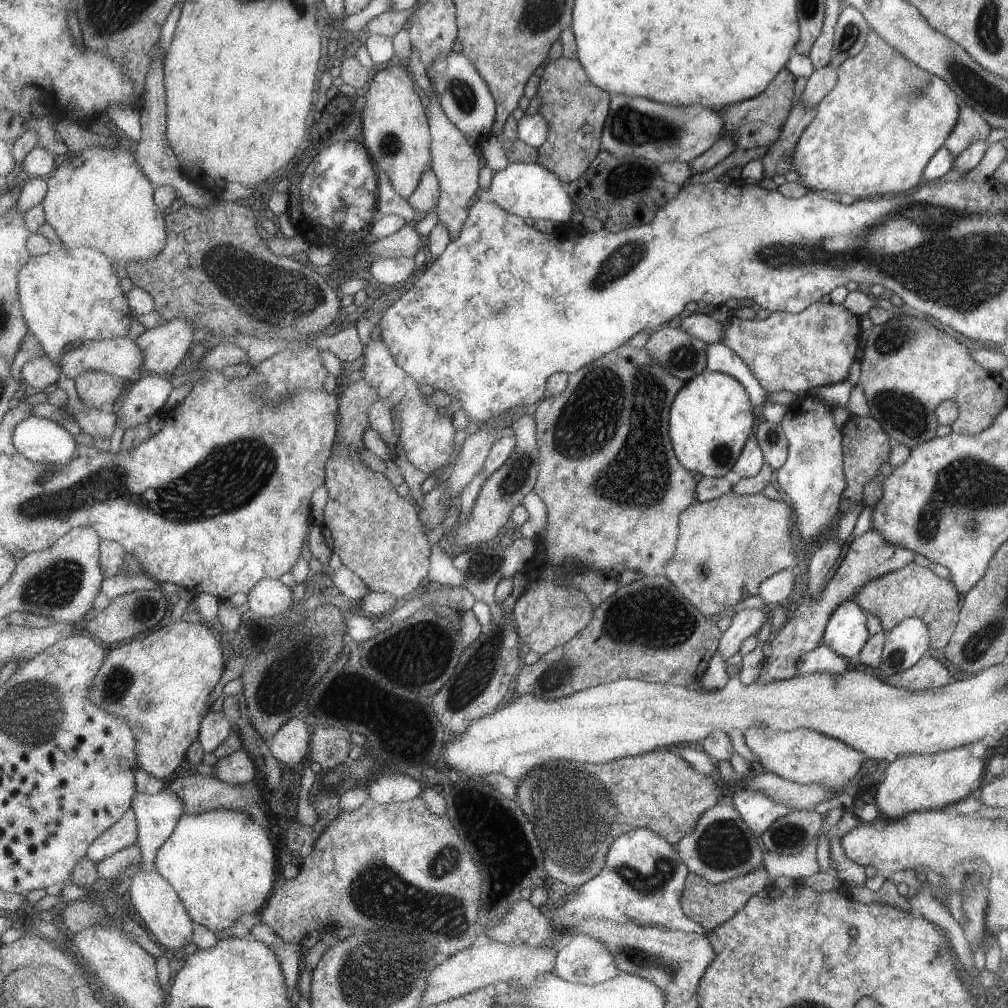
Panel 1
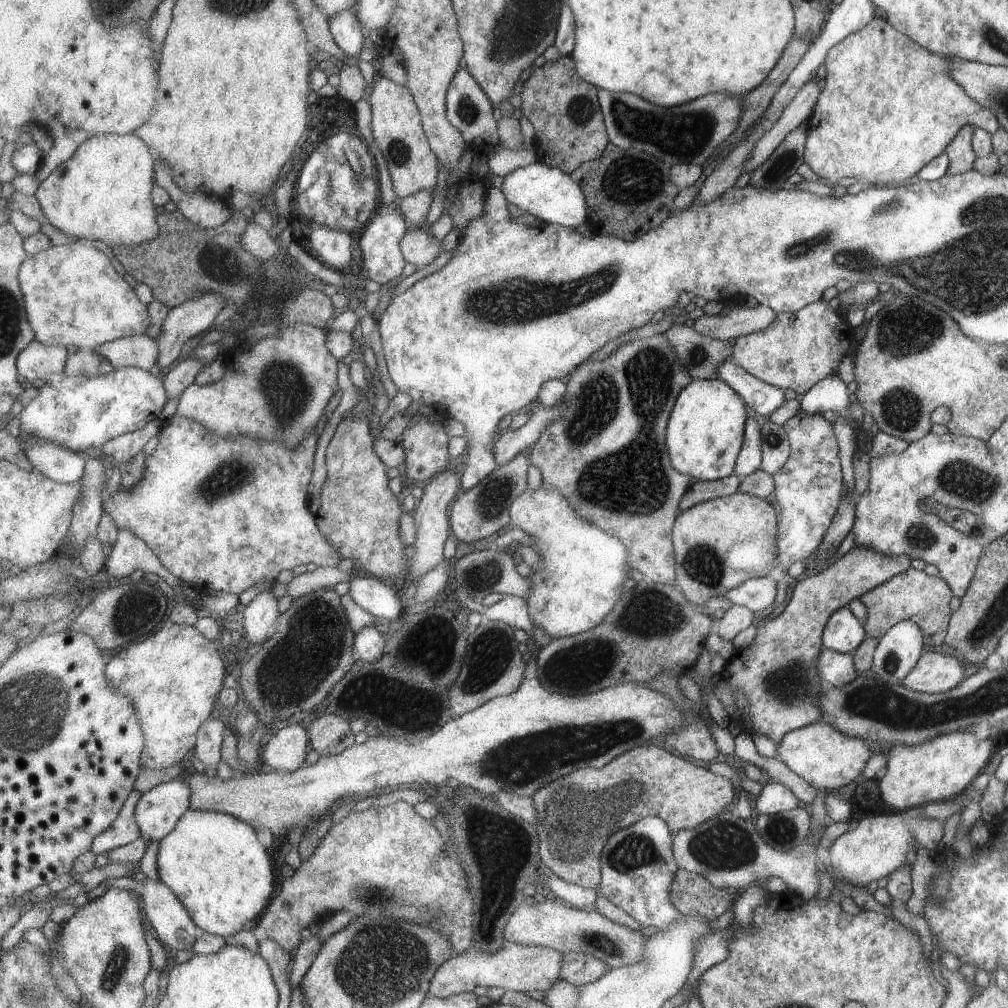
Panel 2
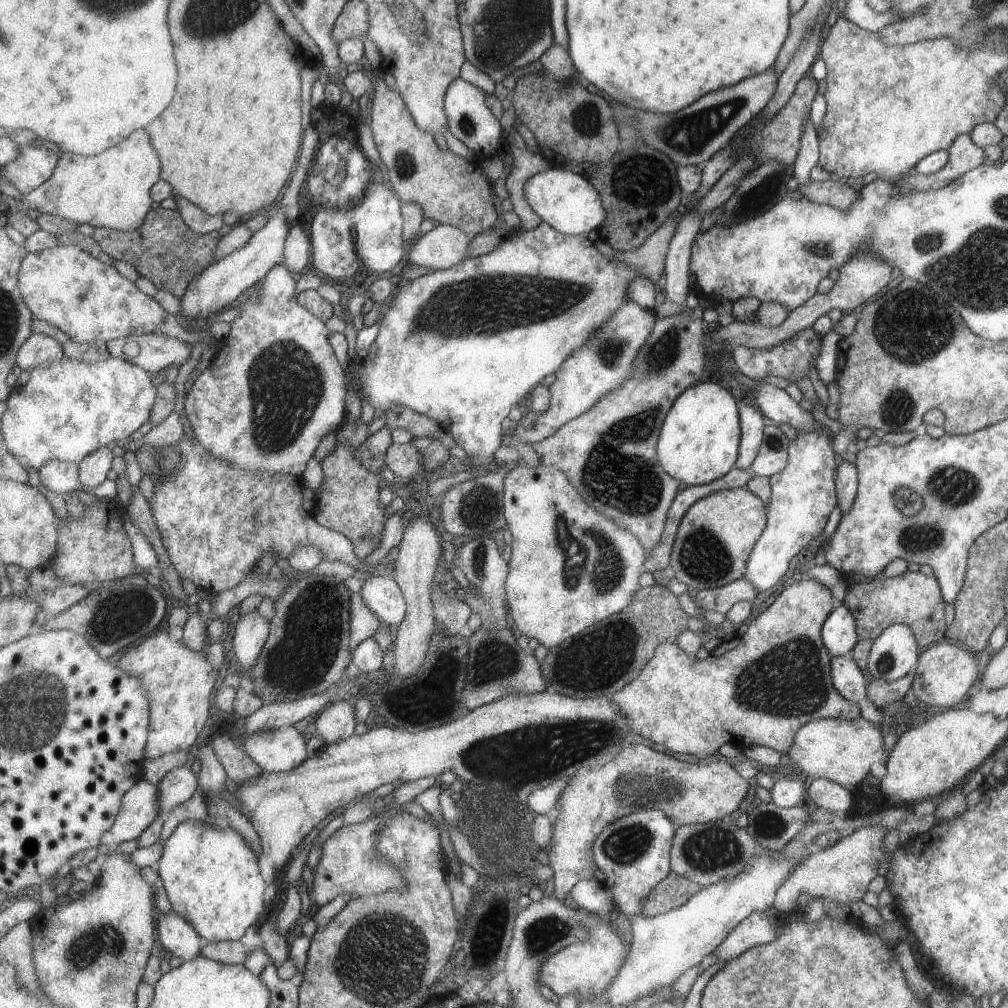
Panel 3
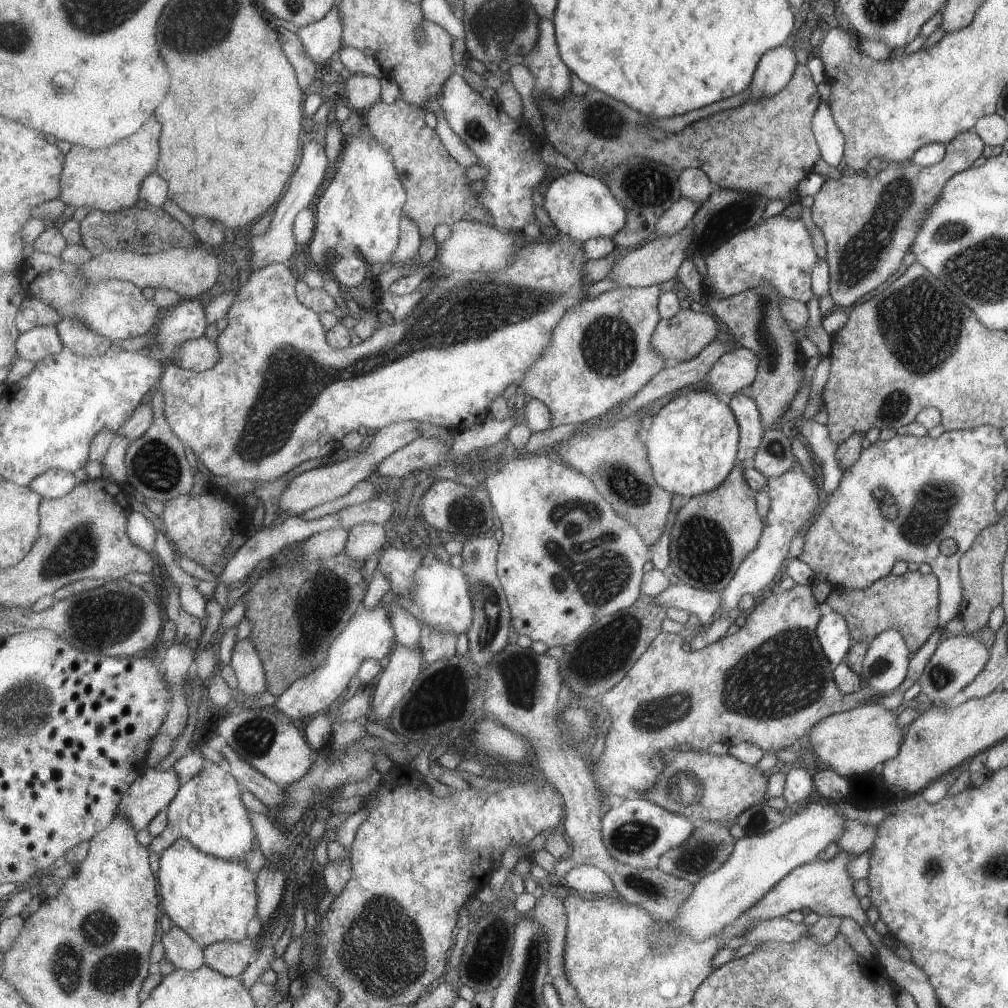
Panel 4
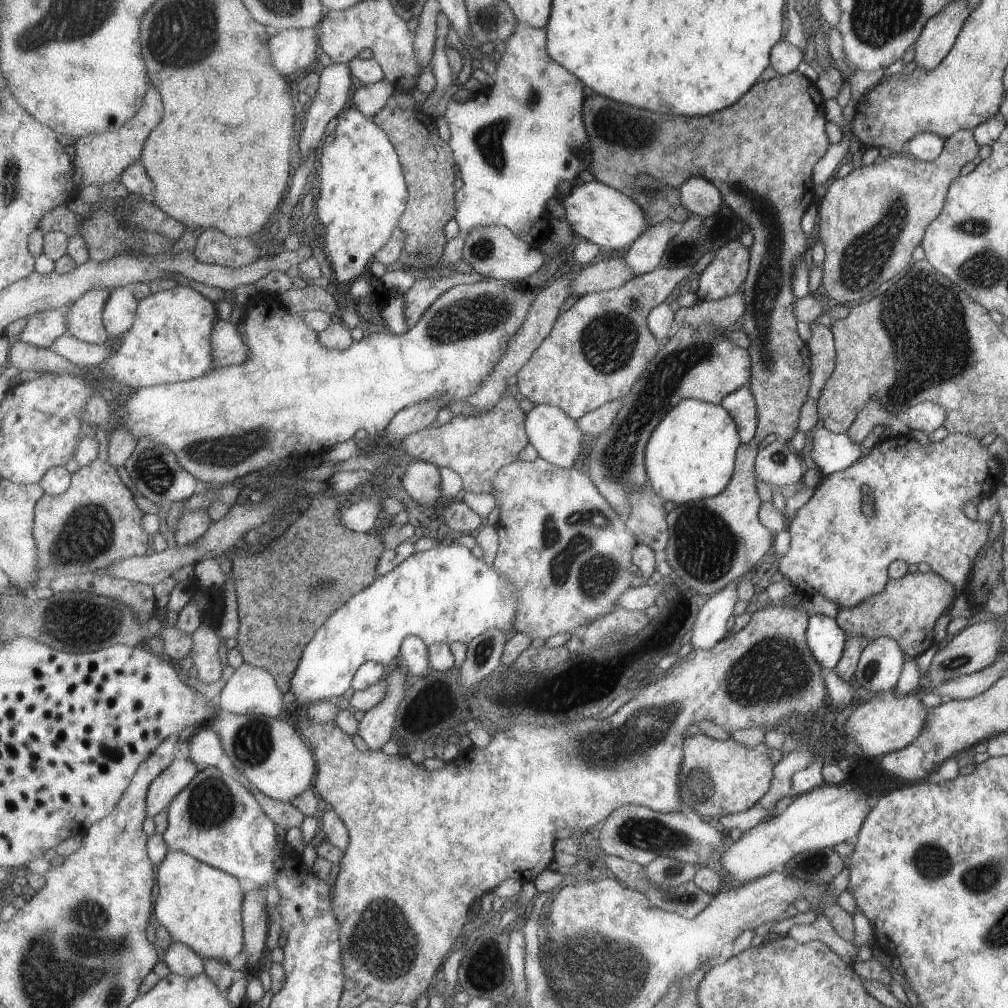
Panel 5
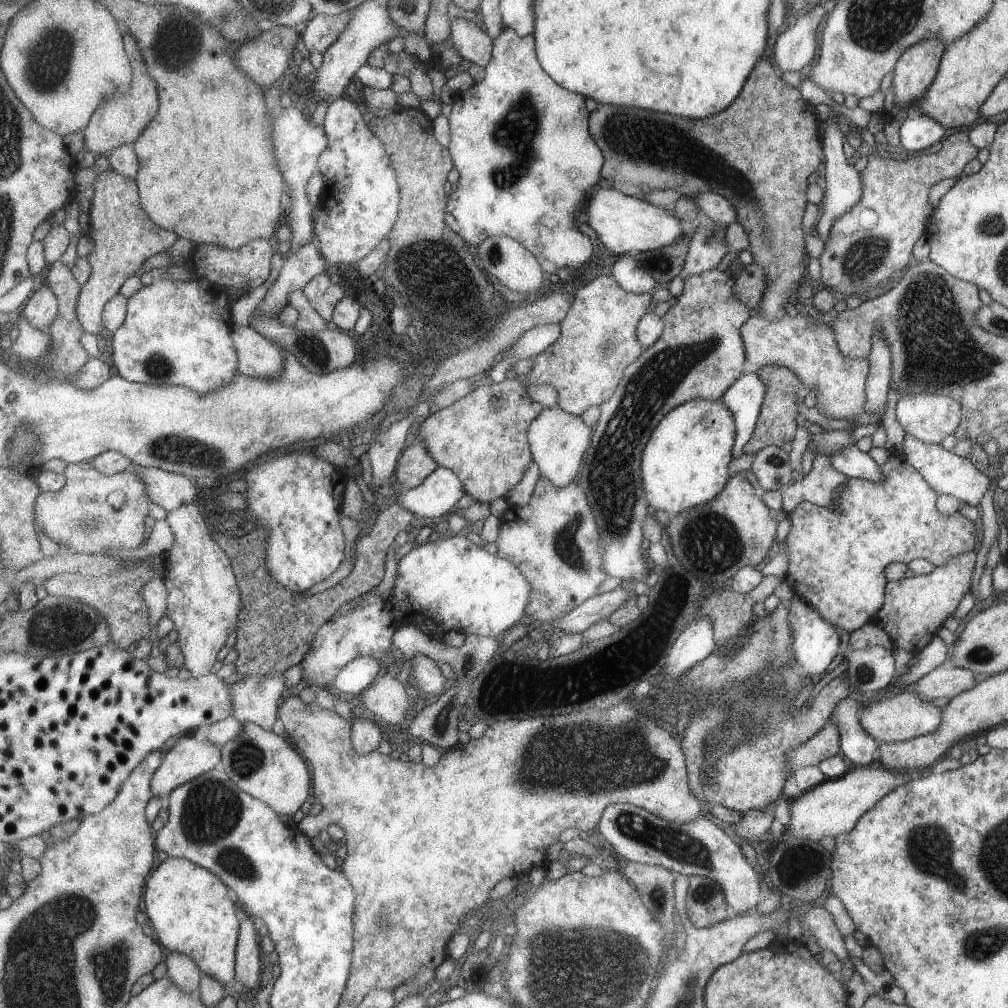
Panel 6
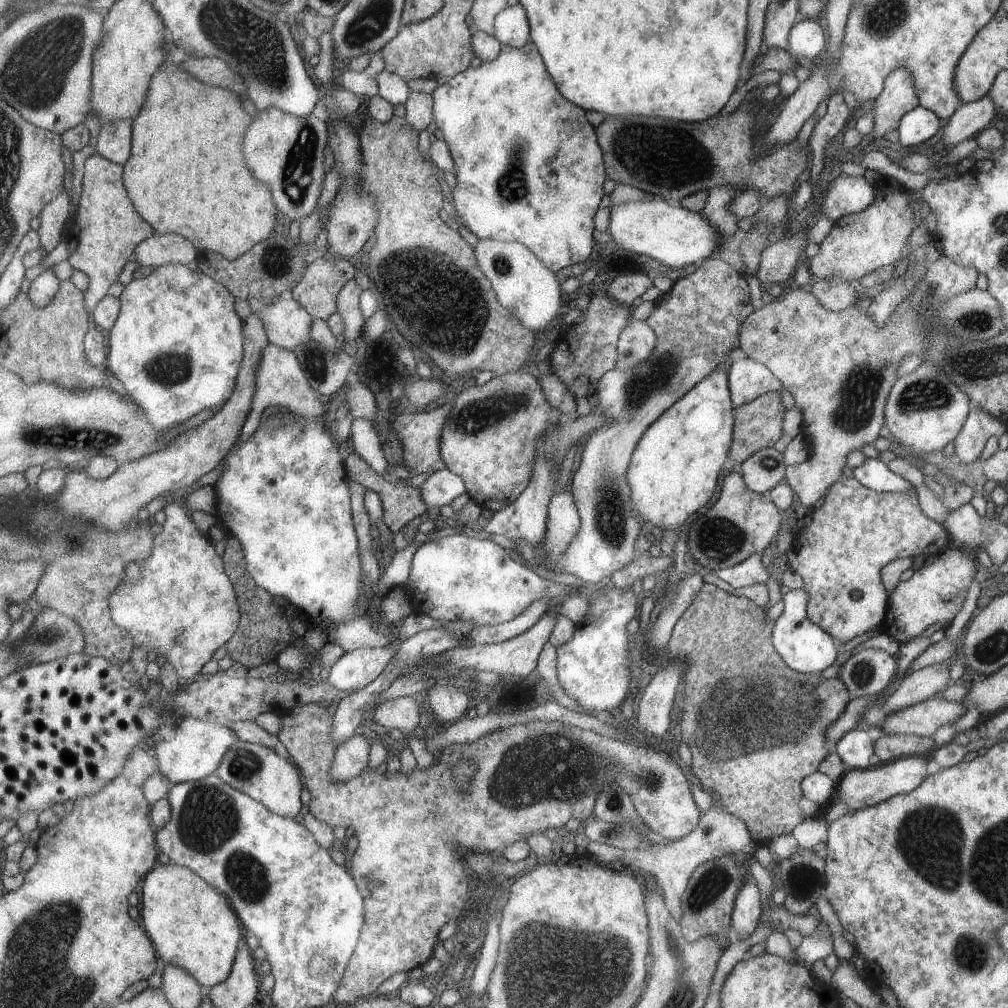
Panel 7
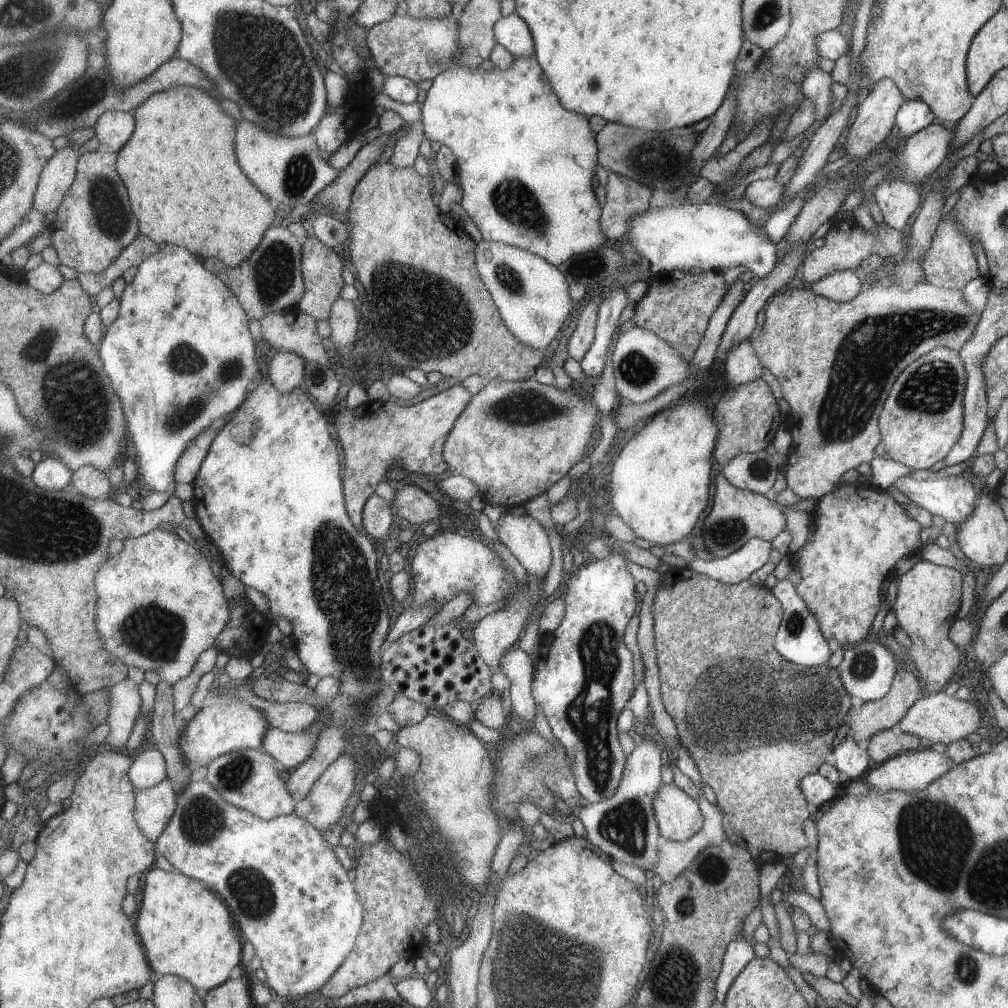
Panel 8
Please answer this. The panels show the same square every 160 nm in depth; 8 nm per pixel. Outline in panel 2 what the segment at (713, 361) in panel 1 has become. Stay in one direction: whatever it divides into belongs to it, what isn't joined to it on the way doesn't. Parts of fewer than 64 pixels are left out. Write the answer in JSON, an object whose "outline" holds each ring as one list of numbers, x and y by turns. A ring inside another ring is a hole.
{"outline":[[730,358,723,359,715,370,718,378,742,395,750,410,761,416,769,415,785,400,782,389,751,376]]}

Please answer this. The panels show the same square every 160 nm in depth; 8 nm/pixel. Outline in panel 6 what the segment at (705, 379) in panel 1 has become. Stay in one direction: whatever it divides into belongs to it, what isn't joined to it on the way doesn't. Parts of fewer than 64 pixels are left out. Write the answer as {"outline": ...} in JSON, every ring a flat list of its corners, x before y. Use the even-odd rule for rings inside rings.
{"outline":[[693,398,675,406,675,409,655,426,650,441,642,451,641,459,642,490,653,512,663,511,671,517,677,516,689,508,709,503,709,500,721,493,721,488,725,488,725,482,729,478,727,464,731,462,733,420,727,406,723,406,718,400]]}

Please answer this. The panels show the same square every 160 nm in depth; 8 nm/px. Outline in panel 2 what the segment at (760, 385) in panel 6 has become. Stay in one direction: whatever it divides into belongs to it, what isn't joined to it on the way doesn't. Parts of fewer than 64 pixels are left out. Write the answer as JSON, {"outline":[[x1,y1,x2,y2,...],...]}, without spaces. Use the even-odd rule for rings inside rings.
{"outline":[[748,418,746,434,743,437,742,449,739,450,738,462,734,465,733,474,746,477,760,468,761,465,761,428]]}

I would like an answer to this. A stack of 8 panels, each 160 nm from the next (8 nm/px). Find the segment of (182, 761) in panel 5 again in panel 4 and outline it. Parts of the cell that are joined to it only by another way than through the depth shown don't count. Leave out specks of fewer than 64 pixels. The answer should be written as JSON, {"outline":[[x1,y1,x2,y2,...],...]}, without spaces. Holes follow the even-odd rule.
{"outline":[[145,768,122,798,117,816,126,816,138,831,147,829,153,819,167,809,182,788,182,780,172,769]]}

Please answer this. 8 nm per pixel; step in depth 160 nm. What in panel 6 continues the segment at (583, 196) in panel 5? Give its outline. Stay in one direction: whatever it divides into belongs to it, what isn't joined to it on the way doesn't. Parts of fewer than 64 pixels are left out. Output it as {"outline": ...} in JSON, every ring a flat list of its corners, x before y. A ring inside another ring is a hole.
{"outline":[[597,188,584,211,587,215,586,224,597,235,596,242,601,242,606,250,619,256,662,249,663,246,671,246,671,242,679,242,679,238,685,237,680,219,672,211,636,199,634,195,619,192,617,188]]}

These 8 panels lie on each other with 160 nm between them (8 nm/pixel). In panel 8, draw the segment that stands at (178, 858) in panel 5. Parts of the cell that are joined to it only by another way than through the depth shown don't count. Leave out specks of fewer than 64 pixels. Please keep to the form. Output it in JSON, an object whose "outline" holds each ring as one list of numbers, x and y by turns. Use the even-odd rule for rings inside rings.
{"outline":[[154,867,145,878,146,887,141,899,141,908,136,930,155,976,177,975,208,993,222,986,242,969,241,956,244,942,230,908,201,881,179,872,166,872]]}

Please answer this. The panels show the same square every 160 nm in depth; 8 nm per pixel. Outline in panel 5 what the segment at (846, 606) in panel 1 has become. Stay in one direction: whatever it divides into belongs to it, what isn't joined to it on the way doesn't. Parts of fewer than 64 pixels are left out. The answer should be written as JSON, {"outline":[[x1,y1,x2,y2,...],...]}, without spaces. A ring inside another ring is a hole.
{"outline":[[811,616,806,629,806,644,821,668,833,668,842,658,846,645,845,632,834,618]]}

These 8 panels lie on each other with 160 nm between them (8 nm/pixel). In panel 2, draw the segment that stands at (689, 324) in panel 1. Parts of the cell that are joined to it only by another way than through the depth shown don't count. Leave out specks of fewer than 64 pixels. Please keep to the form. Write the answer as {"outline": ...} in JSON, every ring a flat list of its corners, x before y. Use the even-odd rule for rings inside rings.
{"outline":[[738,302,725,304,725,308,730,308,730,312,725,310,726,316,720,315,703,315,694,320,692,324,696,333,720,341,732,341,738,336,754,333,765,328,774,318,776,312,763,305,753,306,753,308,740,308]]}

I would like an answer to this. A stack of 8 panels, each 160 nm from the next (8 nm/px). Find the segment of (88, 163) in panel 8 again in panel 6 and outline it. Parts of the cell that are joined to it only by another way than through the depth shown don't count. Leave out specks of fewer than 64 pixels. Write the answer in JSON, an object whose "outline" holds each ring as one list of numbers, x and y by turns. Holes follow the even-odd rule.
{"outline":[[111,166,102,173,97,174,93,180,92,196,90,196,90,212,91,228,93,234,88,238,93,240,93,252,87,256,89,264,91,264,92,274,89,282,82,286,82,294,78,302,79,320,83,324,85,331,95,336,98,339,106,333,103,324,103,312,106,309,107,302,115,297,115,294,120,294,119,290,123,289,123,284,131,278,131,276,139,275,141,266,145,264,151,256,163,253,171,249,175,245,175,240,180,237,169,230,163,229,151,220,142,208,142,203,139,196,139,186,135,179,127,178,123,174,119,174]]}

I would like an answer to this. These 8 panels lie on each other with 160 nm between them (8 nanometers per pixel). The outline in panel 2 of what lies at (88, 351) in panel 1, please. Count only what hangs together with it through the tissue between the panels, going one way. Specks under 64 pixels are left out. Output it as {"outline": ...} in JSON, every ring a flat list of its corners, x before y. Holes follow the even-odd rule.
{"outline":[[133,335,102,344,93,352,103,355,117,369,139,367,151,370,158,362,160,348,154,338,147,335]]}

